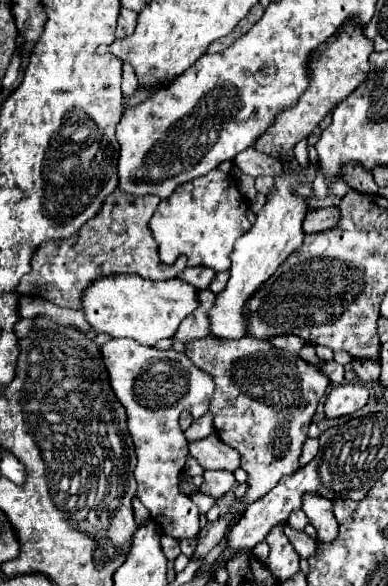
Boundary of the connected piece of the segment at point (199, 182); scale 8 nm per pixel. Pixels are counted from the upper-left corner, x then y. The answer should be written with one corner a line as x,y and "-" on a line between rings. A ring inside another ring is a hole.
220,169
182,183
170,197
160,201
148,223
152,237
160,247
162,263
170,265
180,255
186,255
188,267
204,265
214,271
230,269
230,253
234,251
234,241
250,229
246,209
248,207
244,195
238,191
236,179

